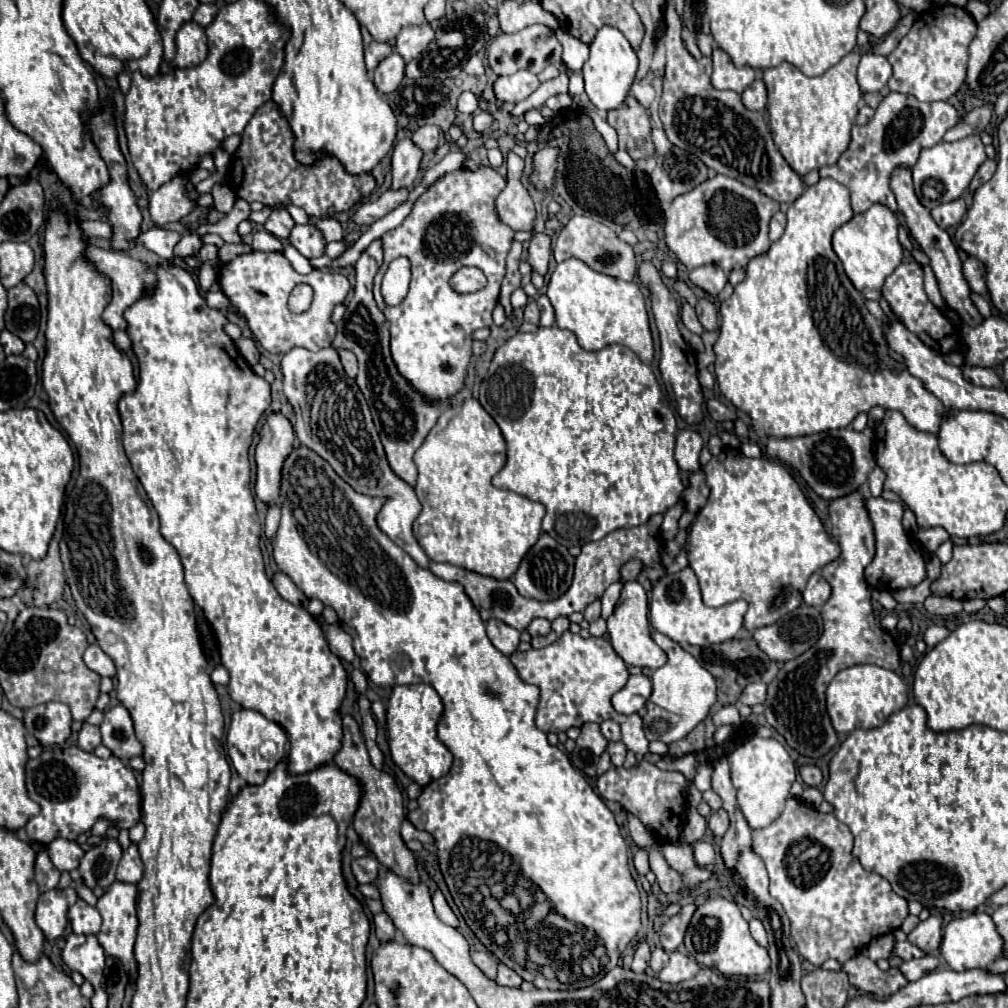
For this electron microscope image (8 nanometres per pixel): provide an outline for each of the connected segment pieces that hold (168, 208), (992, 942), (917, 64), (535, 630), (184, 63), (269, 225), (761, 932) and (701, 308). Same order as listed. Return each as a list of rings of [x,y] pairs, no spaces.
[[[175,177],[171,183],[165,183],[163,187],[159,187],[149,201],[149,213],[155,225],[165,225],[165,223],[173,223],[183,219],[185,215],[189,215],[195,205],[203,205],[209,207],[211,205],[211,195],[201,195],[197,199],[187,197],[183,193],[183,185],[187,181],[183,177]]]
[[[975,911],[967,917],[951,919],[943,929],[941,957],[947,961],[947,965],[953,971],[985,969],[989,963],[993,963],[1001,955],[1003,955],[1003,939],[999,939],[999,933],[997,933],[997,927],[995,927],[991,915],[987,915],[983,911]]]
[[[949,3],[931,7],[925,15],[917,17],[911,31],[887,57],[893,65],[889,89],[905,95],[915,95],[919,101],[947,101],[965,81],[969,43],[973,41],[975,31],[977,23],[963,7]]]
[[[533,619],[527,627],[529,635],[531,637],[537,637],[537,635],[547,635],[551,631],[551,623],[547,619]]]
[[[189,21],[185,23],[177,33],[177,55],[175,55],[175,67],[195,67],[207,57],[207,37],[203,27]]]
[[[281,209],[281,211],[273,211],[271,213],[271,217],[265,223],[265,229],[269,233],[273,233],[277,239],[287,239],[289,233],[291,233],[291,229],[293,229],[293,225],[295,225],[295,221],[289,215],[289,211]]]
[[[751,919],[751,921],[749,921],[749,929],[751,929],[753,939],[755,939],[759,945],[767,947],[767,933],[765,933],[765,929],[763,929],[763,923],[761,923],[759,919]]]
[[[699,299],[697,305],[695,305],[695,311],[697,311],[697,317],[699,317],[699,321],[703,323],[703,327],[707,331],[717,329],[717,309],[715,309],[715,305],[711,301]]]

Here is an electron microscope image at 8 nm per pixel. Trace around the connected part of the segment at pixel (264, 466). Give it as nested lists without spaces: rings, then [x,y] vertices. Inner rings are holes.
[[[271,413],[261,429],[261,441],[255,449],[257,481],[255,495],[259,501],[271,505],[279,497],[281,469],[285,459],[291,455],[295,433],[291,423],[281,413]]]

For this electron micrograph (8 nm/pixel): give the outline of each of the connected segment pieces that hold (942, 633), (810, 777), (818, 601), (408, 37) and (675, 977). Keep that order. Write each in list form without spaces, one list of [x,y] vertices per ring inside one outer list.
[[[931,625],[931,627],[925,631],[923,641],[927,643],[927,649],[931,649],[931,647],[935,647],[939,641],[943,641],[947,635],[949,635],[947,627],[943,625]]]
[[[807,765],[807,767],[801,767],[801,777],[805,781],[805,785],[809,787],[819,787],[823,783],[823,773],[815,767],[815,765]]]
[[[813,573],[807,581],[807,587],[803,591],[803,601],[811,607],[817,607],[821,609],[825,605],[825,601],[829,599],[831,595],[831,587],[829,583],[819,575],[819,573]]]
[[[427,23],[419,25],[419,27],[405,27],[395,41],[395,53],[399,53],[405,63],[409,63],[411,59],[415,59],[435,37],[435,33],[431,31],[431,27]]]
[[[673,951],[669,957],[669,963],[665,969],[657,975],[665,983],[681,983],[687,979],[693,979],[699,973],[699,963],[693,961],[689,955],[683,955],[679,951]]]

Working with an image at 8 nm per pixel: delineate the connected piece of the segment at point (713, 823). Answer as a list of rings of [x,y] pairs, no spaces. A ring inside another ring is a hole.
[[[719,809],[719,811],[711,813],[711,817],[709,817],[709,829],[713,831],[715,837],[723,837],[725,835],[725,831],[729,829],[729,817],[727,817],[725,809]]]

